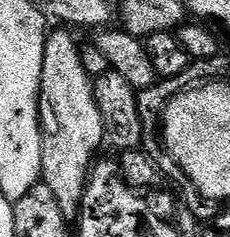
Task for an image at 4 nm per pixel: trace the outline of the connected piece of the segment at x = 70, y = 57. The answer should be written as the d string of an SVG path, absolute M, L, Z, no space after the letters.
M66 28L51 29L44 44L43 74L39 88L46 86L46 98L54 102L54 118L58 118L62 134L54 138L54 146L46 146L46 174L40 182L52 188L62 215L68 220L74 220L80 213L87 173L99 153L97 150L101 148L102 141L105 138L107 141L108 127L100 116L91 76L84 72L82 61L78 59L80 42L70 34L73 33Z

